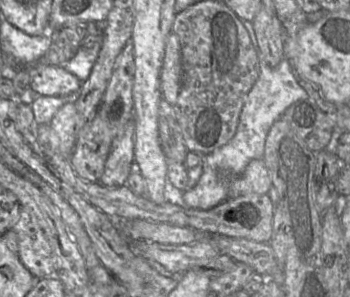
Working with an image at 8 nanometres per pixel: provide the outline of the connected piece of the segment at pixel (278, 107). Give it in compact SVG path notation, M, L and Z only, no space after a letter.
M245 19L241 21L250 35L260 61L259 78L245 99L235 136L224 146L202 156L203 172L199 181L194 188L181 193L181 204L189 208L210 210L230 199L231 181L239 177L252 160L264 158L265 141L272 125L283 117L293 103L309 97L300 85L287 57L284 56L277 66L270 67L260 51L252 22Z

